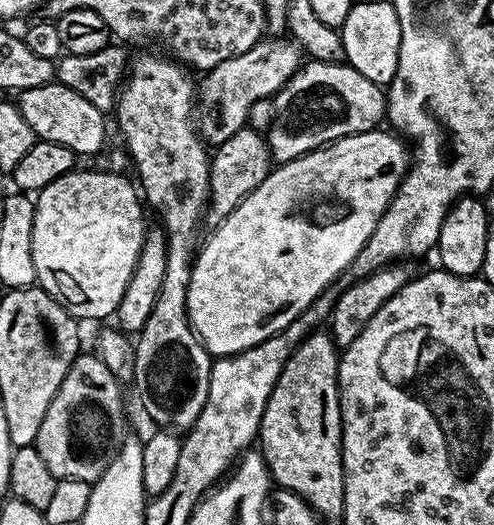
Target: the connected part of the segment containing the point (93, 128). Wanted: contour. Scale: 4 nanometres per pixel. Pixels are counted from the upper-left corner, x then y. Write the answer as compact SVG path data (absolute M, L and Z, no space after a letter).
M57 82L36 86L32 90L17 93L16 103L28 126L32 126L37 139L68 146L75 157L94 156L106 144L107 117L96 110L88 98L80 98L76 90L68 90L68 86Z

